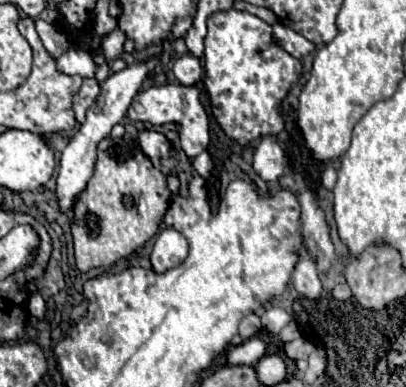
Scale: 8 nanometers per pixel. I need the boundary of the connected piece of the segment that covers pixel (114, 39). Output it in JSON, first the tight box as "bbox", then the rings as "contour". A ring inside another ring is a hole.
{"bbox":[95,28,125,64],"contour":[[[115,28],[113,30],[113,34],[107,38],[107,40],[103,40],[103,56],[95,56],[95,60],[97,60],[97,64],[101,64],[101,62],[111,62],[111,60],[115,60],[117,56],[121,56],[121,52],[123,52],[123,42],[125,42],[125,34],[119,30],[119,28]]]}

